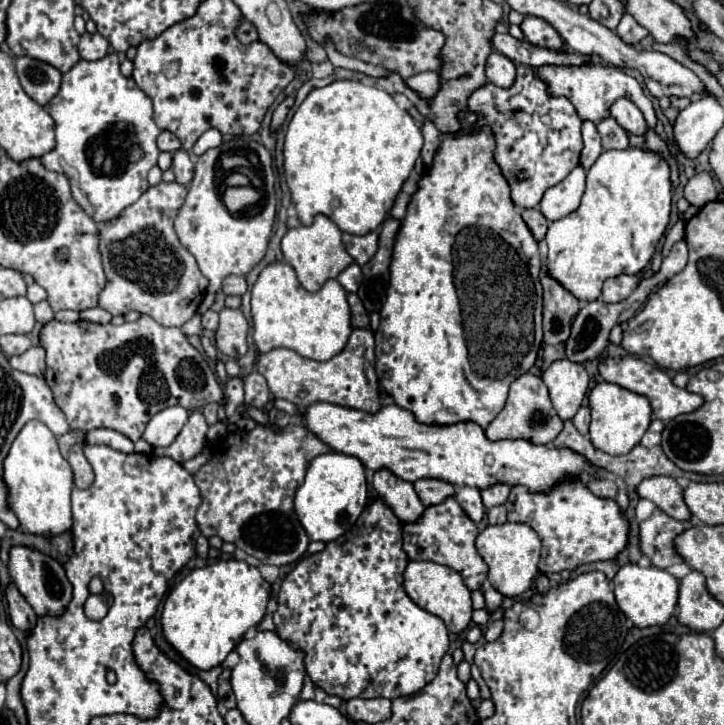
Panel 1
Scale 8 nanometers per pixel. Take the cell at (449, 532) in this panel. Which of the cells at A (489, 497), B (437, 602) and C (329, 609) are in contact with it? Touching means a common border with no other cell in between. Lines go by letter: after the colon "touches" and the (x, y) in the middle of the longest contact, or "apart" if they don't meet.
A: apart
B: touches (445, 565)
C: touches (401, 543)

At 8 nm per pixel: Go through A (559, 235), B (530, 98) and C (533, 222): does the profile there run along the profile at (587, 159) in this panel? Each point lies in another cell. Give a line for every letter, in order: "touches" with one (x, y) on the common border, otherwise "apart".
A: touches (595, 160)
B: touches (582, 142)
C: apart

